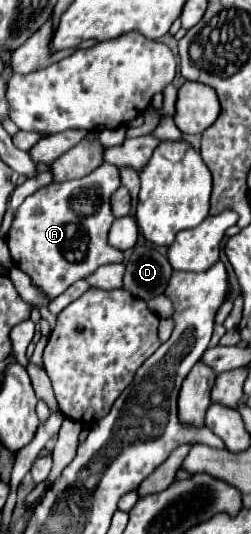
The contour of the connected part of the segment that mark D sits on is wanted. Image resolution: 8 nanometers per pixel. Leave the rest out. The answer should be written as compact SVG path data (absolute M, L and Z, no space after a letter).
M139 233L137 245L133 247L129 261L125 263L123 289L137 299L149 301L165 293L171 275L173 269L167 257L155 251L151 245L145 245L145 237L143 233Z

